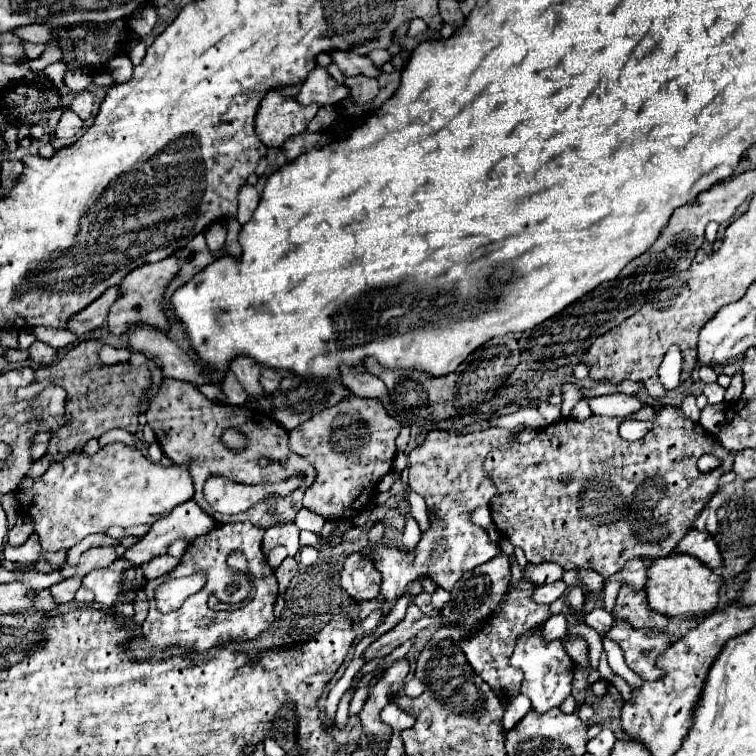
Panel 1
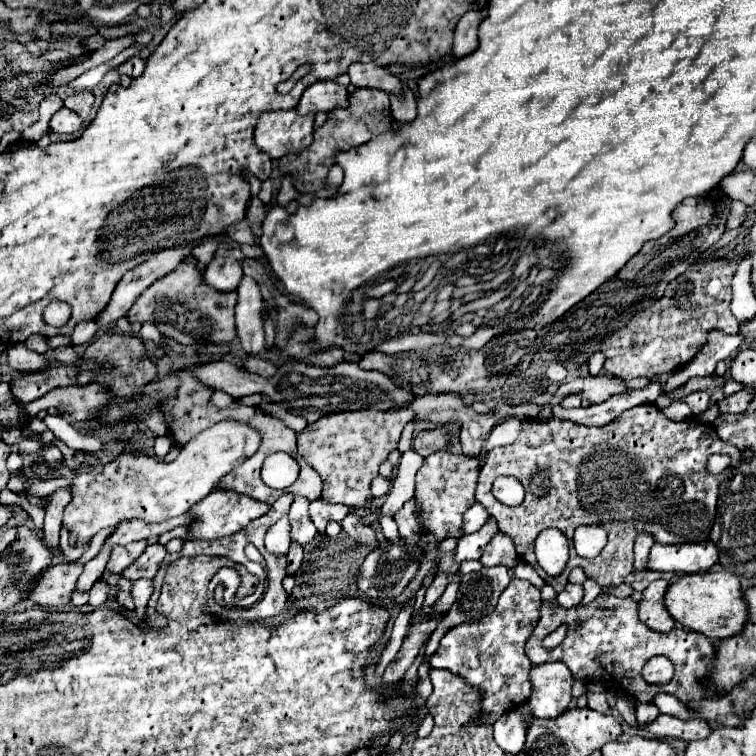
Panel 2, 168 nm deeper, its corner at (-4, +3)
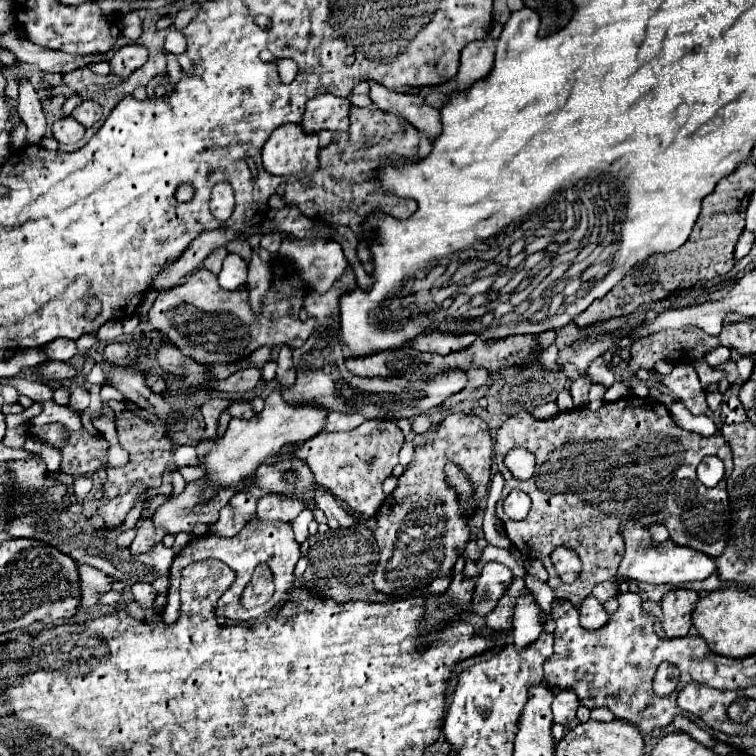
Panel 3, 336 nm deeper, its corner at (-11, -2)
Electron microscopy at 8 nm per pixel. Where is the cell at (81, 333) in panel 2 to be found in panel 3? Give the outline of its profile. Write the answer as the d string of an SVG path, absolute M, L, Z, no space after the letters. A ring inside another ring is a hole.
M113 319L113 321L107 321L107 323L97 331L97 337L99 337L99 341L113 341L113 339L117 339L121 333L123 333L123 323L117 321L117 319Z

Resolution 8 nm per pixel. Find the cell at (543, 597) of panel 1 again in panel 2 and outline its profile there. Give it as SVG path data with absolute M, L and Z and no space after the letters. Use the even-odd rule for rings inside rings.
M566 584L564 586L564 590L562 592L558 592L558 596L556 596L556 604L560 606L564 606L564 608L572 608L572 606L578 606L580 604L580 600L582 600L582 594L584 594L584 590L582 590L582 586L578 586L578 584Z

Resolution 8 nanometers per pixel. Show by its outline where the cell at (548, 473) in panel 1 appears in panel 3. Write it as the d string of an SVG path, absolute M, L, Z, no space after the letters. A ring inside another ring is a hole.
M623 397L615 403L603 403L597 411L591 409L571 409L561 411L557 417L539 421L533 419L527 411L519 411L515 417L509 417L499 429L497 429L497 441L495 441L495 461L499 465L499 473L505 479L505 489L501 495L501 501L513 491L519 489L531 497L531 509L529 515L523 521L515 521L505 517L503 507L497 505L497 517L505 525L505 533L509 541L523 553L523 557L541 559L545 567L551 565L551 553L557 547L573 549L581 563L583 571L575 579L573 585L563 585L559 575L549 575L549 587L555 591L557 599L567 599L573 605L581 605L581 601L591 595L593 587L599 585L599 581L609 581L615 577L617 567L621 563L625 545L623 537L619 535L619 525L627 521L639 521L643 525L651 523L663 523L671 539L677 545L691 547L695 551L701 551L713 559L717 559L725 545L727 545L727 533L729 533L729 497L725 491L725 481L719 481L717 487L707 489L697 479L695 469L701 463L703 457L715 455L721 457L725 463L725 473L733 471L733 455L731 447L723 439L721 433L715 433L711 437L703 437L699 433L691 433L675 425L671 419L669 409L659 403L653 397ZM523 447L531 451L537 459L535 473L529 481L517 481L509 475L509 469L503 465L503 457L515 449Z

